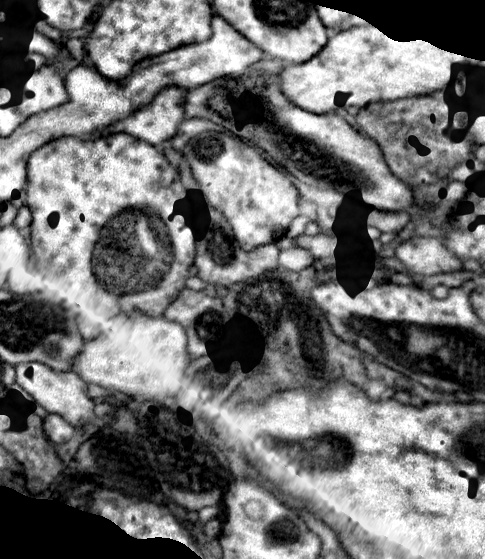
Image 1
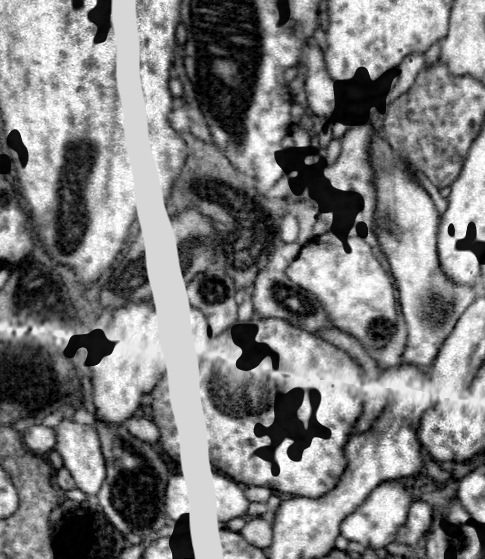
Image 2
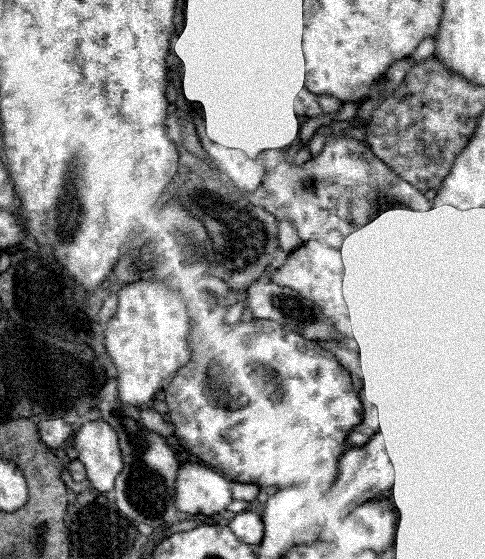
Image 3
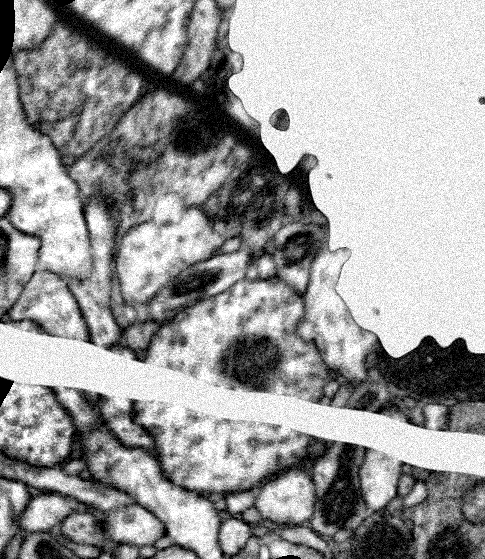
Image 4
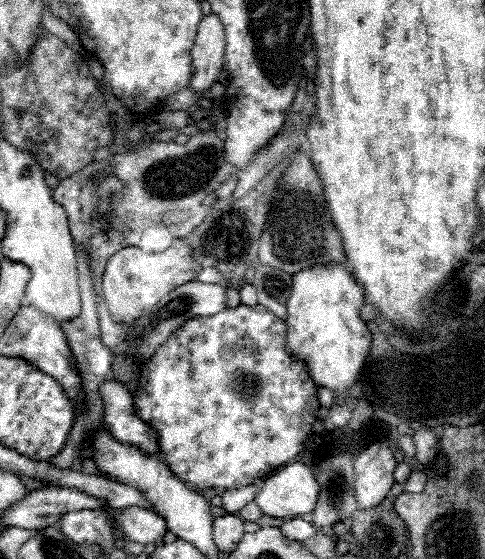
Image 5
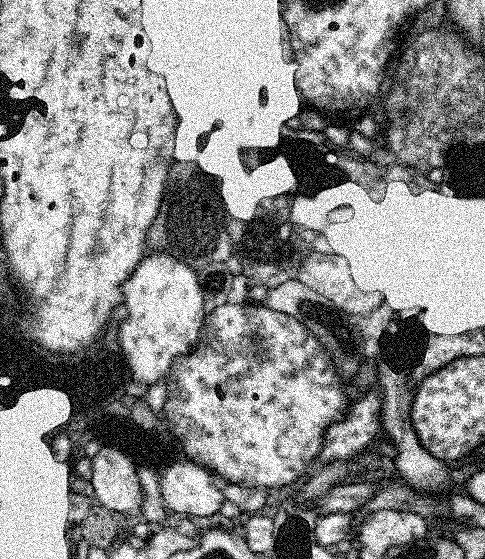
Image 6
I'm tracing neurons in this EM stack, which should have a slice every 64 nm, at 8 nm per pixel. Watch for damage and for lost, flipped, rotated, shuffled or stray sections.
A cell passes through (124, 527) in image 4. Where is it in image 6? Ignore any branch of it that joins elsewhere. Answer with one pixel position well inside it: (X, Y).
(336, 527)

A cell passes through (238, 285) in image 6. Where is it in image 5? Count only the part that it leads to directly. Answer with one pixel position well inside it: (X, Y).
(248, 294)

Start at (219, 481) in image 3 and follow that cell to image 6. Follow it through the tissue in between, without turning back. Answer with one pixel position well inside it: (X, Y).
(185, 488)

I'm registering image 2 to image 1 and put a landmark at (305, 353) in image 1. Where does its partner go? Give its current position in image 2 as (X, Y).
(199, 194)

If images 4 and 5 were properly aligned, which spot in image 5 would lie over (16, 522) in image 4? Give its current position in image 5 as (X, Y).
(15, 517)

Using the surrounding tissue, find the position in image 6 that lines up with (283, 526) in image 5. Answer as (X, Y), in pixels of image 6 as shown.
(201, 526)

